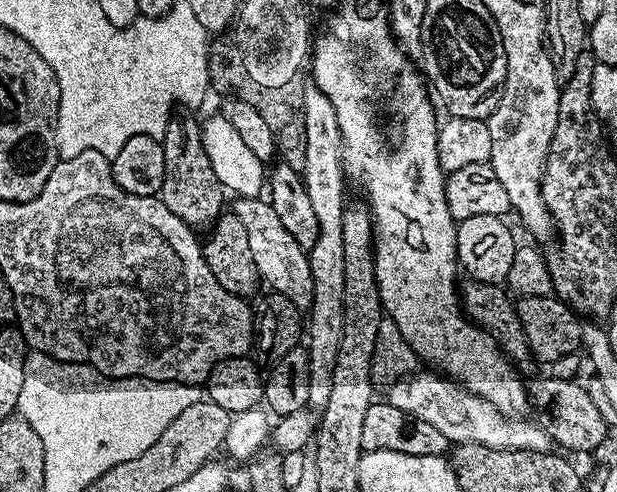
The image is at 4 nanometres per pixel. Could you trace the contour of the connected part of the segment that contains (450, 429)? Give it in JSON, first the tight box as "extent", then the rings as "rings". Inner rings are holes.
{"extent":[385,374,552,452],"rings":[[[412,374],[386,388],[385,402],[425,421],[428,425],[441,429],[441,433],[445,433],[448,444],[476,443],[477,445],[489,445],[493,449],[509,449],[510,451],[550,452],[552,450],[552,441],[538,422],[530,421],[525,417],[503,415],[500,411],[490,407],[484,399],[460,389],[442,374],[419,374]]]}

